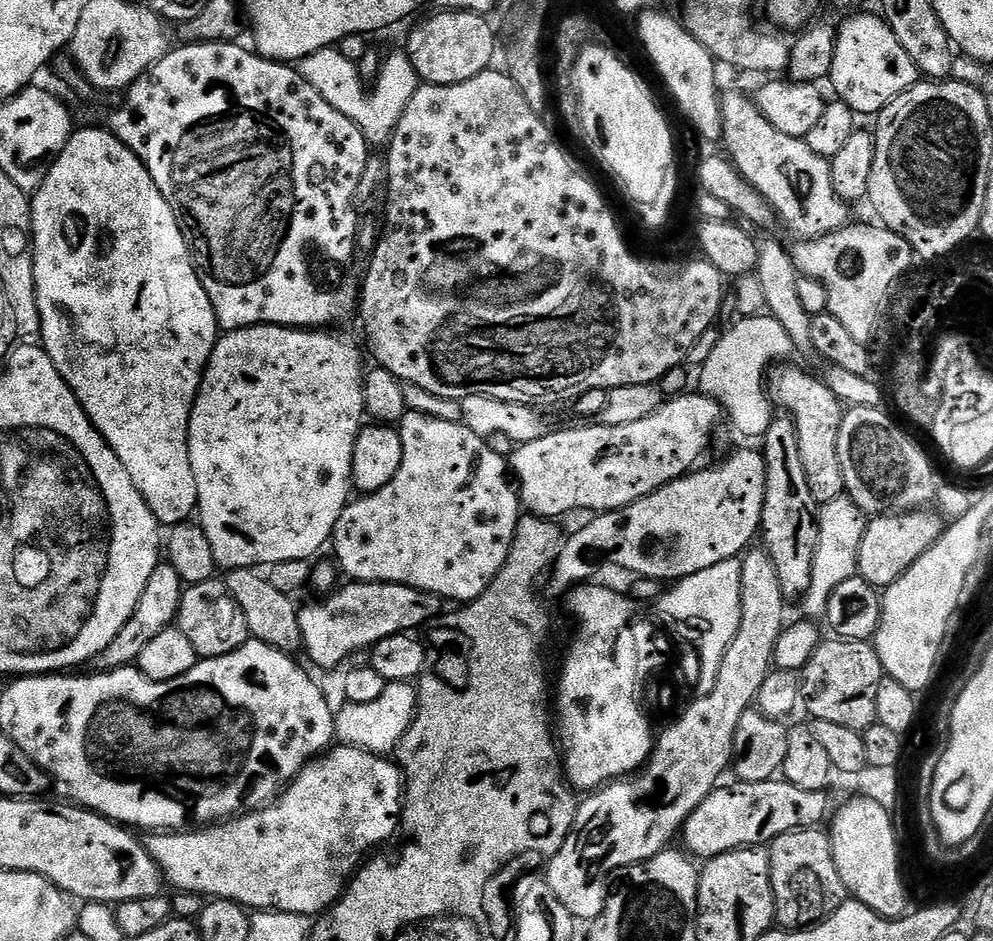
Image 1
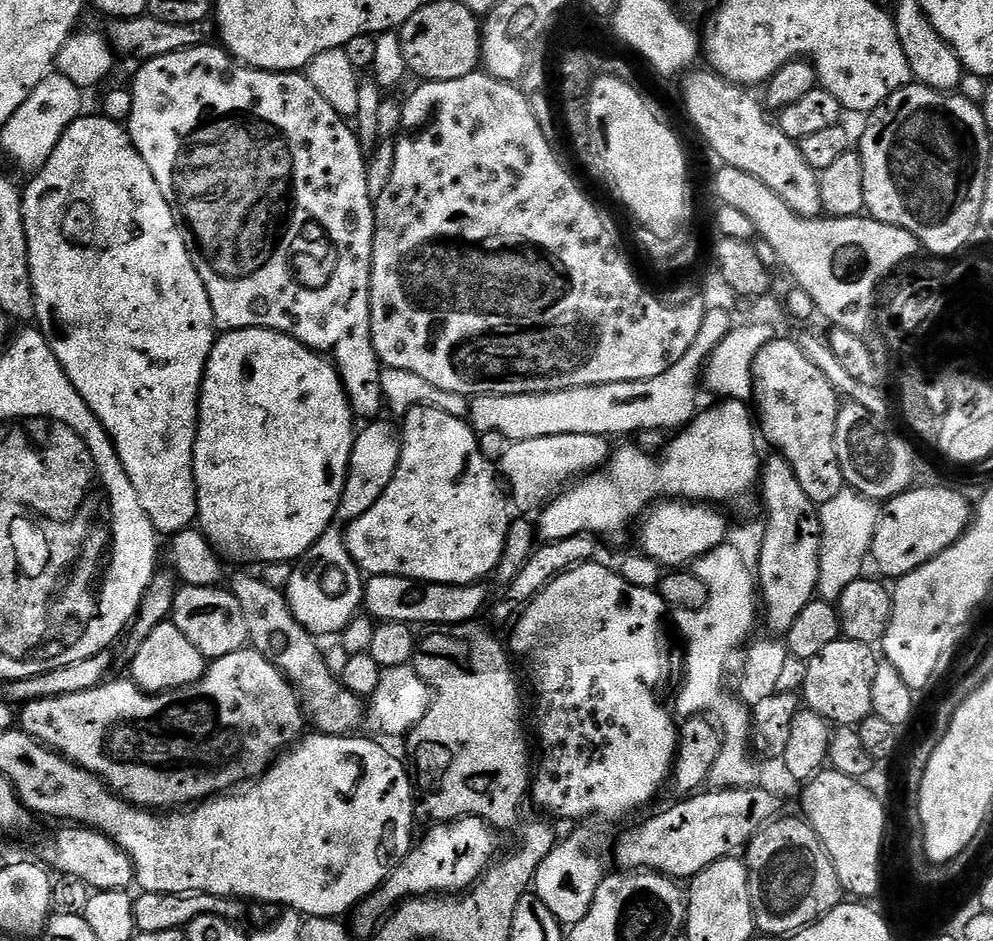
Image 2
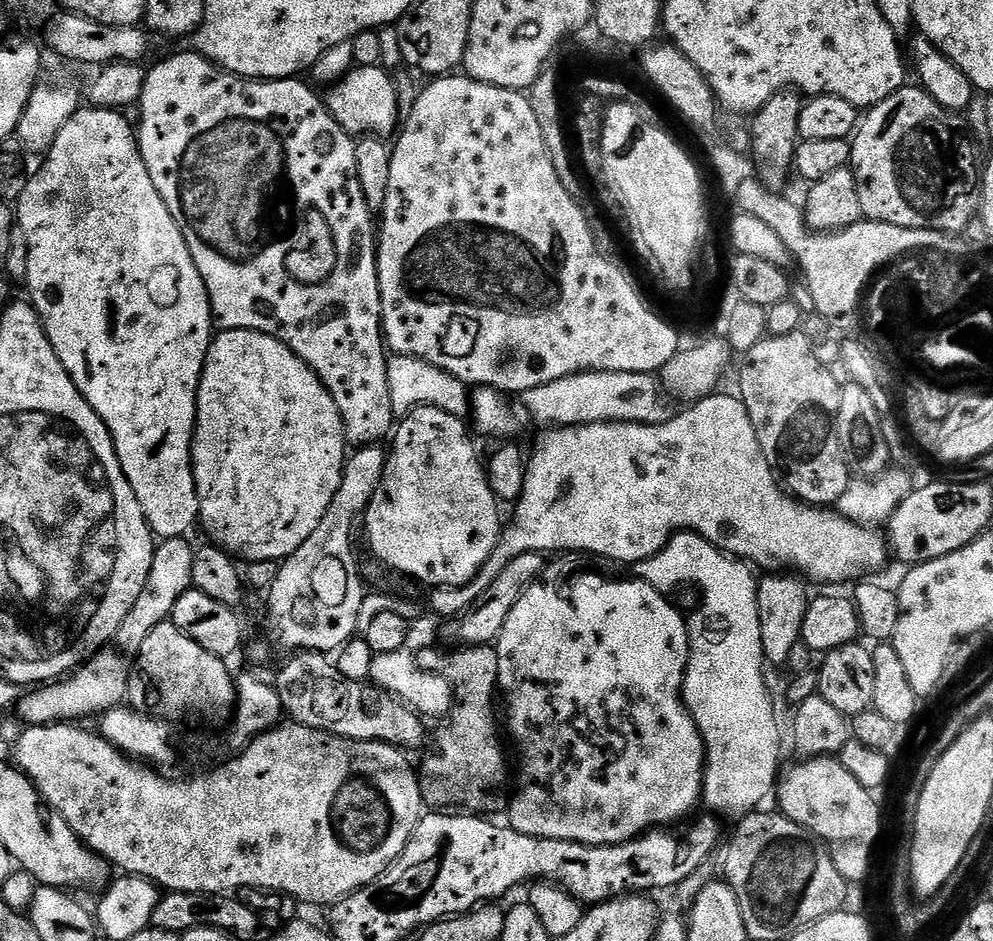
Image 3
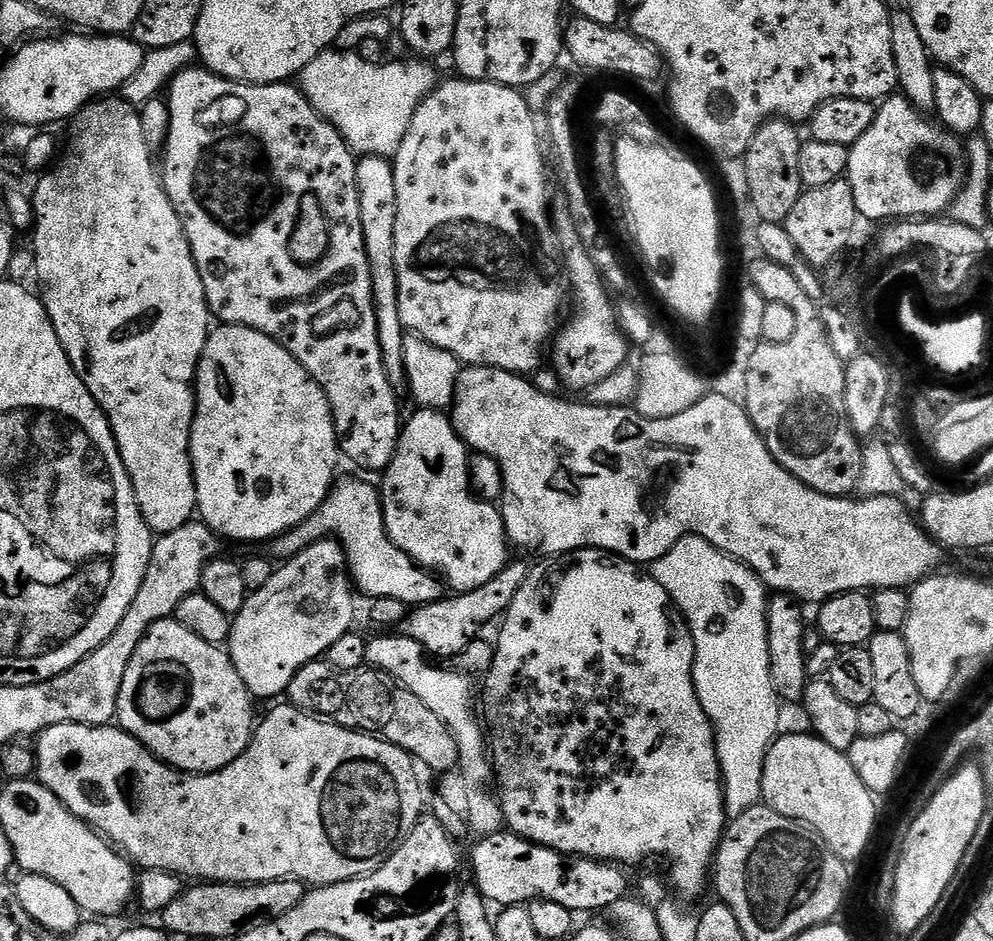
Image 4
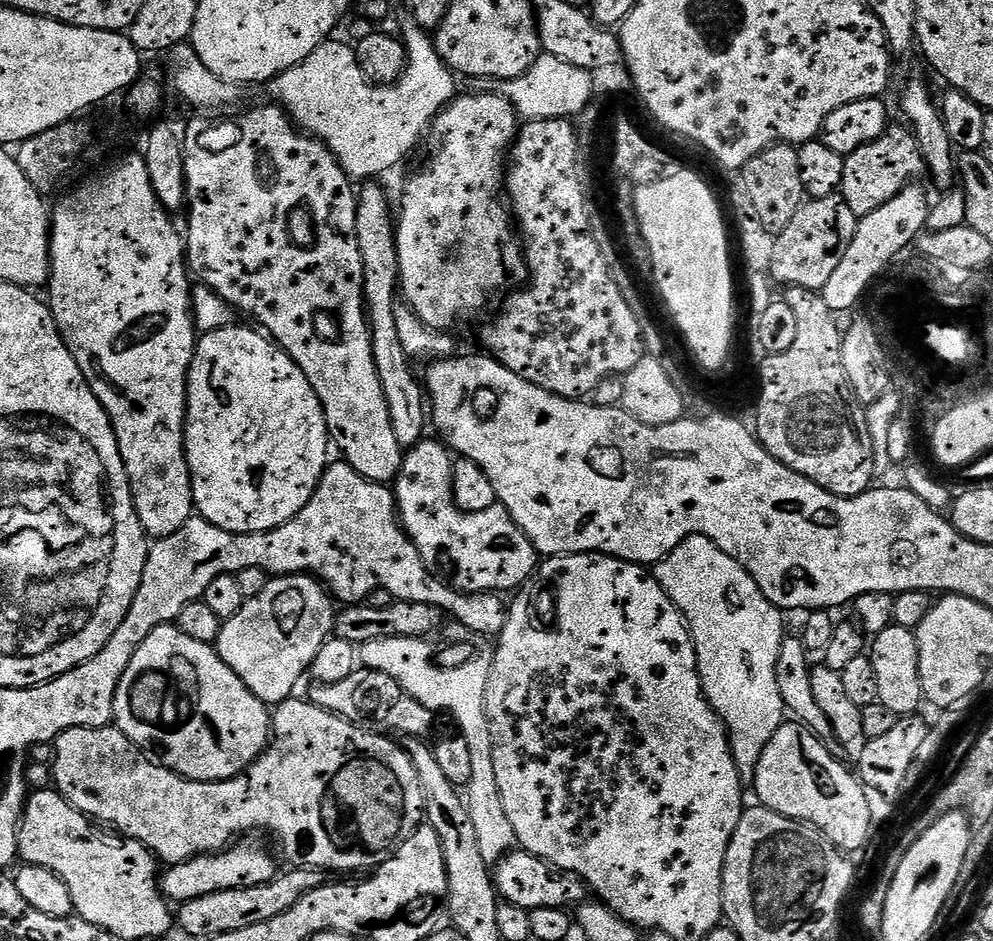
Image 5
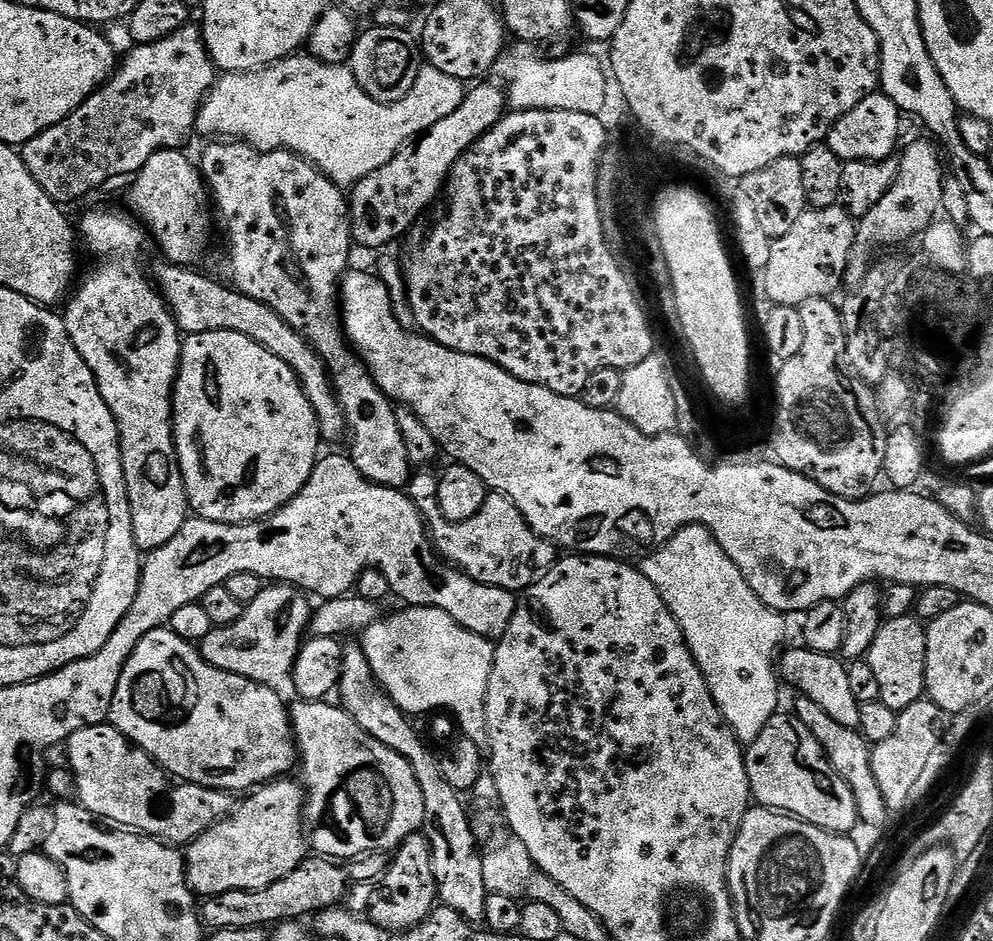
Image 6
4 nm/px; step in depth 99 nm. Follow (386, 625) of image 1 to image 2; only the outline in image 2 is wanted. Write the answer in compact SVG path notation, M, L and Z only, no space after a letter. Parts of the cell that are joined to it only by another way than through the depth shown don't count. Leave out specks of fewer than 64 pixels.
M373 576L363 585L363 607L367 610L370 615L373 616L373 621L383 622L389 624L390 622L398 622L399 624L407 624L409 626L417 626L416 624L428 624L424 626L435 626L437 624L470 624L477 619L476 616L480 612L480 607L484 604L484 599L488 596L487 583L477 582L474 584L431 584L425 580L411 580L405 576Z

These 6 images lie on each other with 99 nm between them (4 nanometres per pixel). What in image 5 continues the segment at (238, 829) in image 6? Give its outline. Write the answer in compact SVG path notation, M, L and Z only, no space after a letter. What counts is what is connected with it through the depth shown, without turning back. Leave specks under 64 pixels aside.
M240 838L222 852L210 852L206 856L195 856L181 864L165 867L159 877L165 897L179 906L194 902L194 898L202 898L202 894L218 894L218 890L249 888L270 882L278 875L276 860L268 853L267 846L256 839L260 838Z

